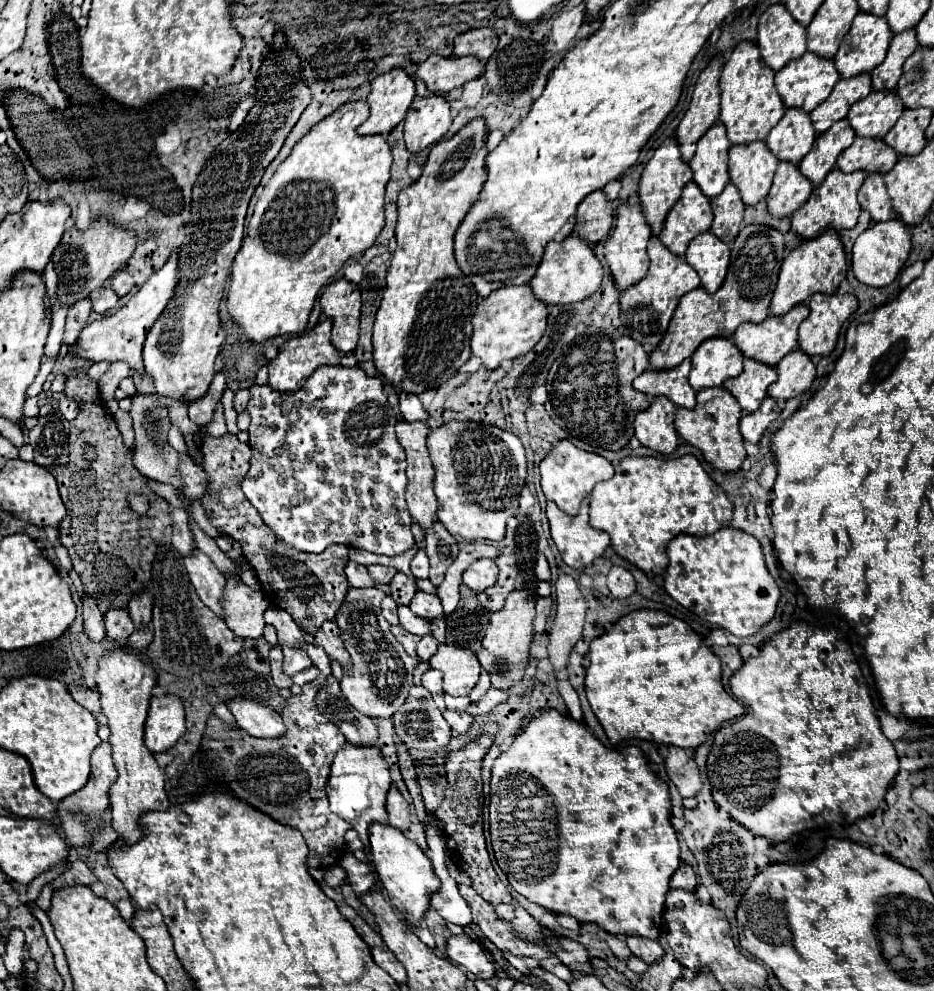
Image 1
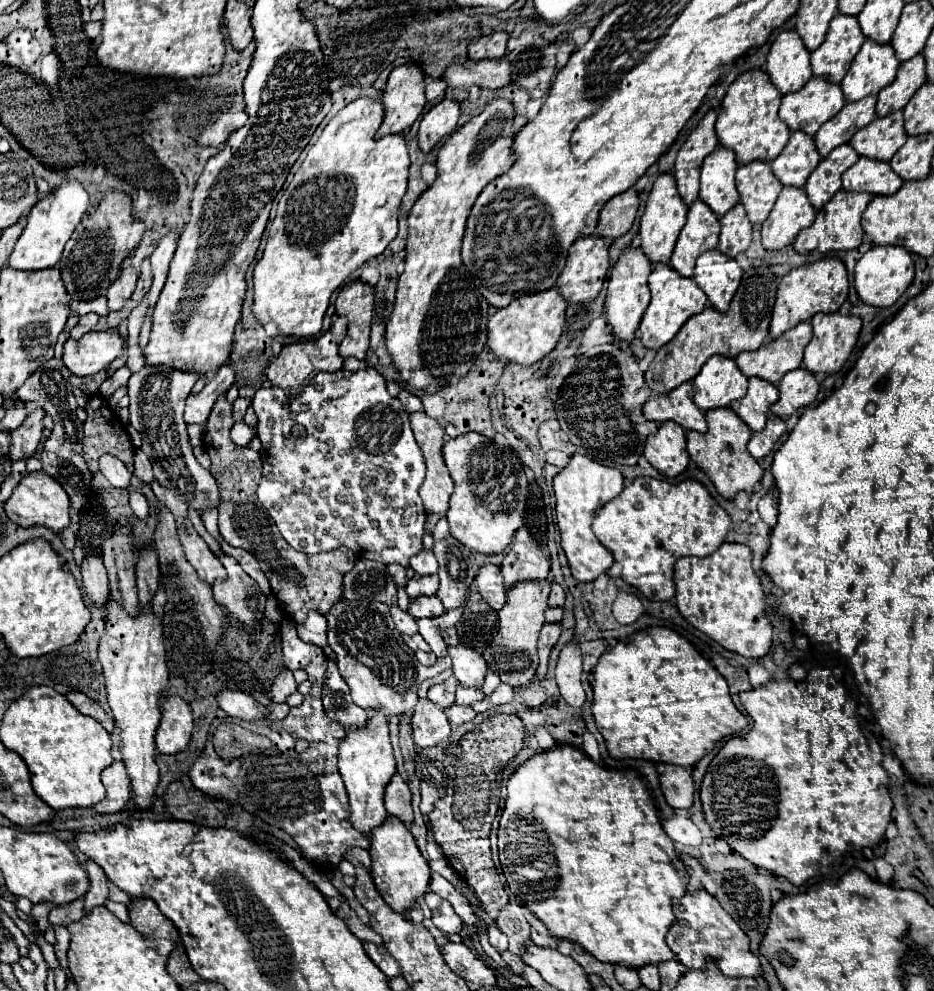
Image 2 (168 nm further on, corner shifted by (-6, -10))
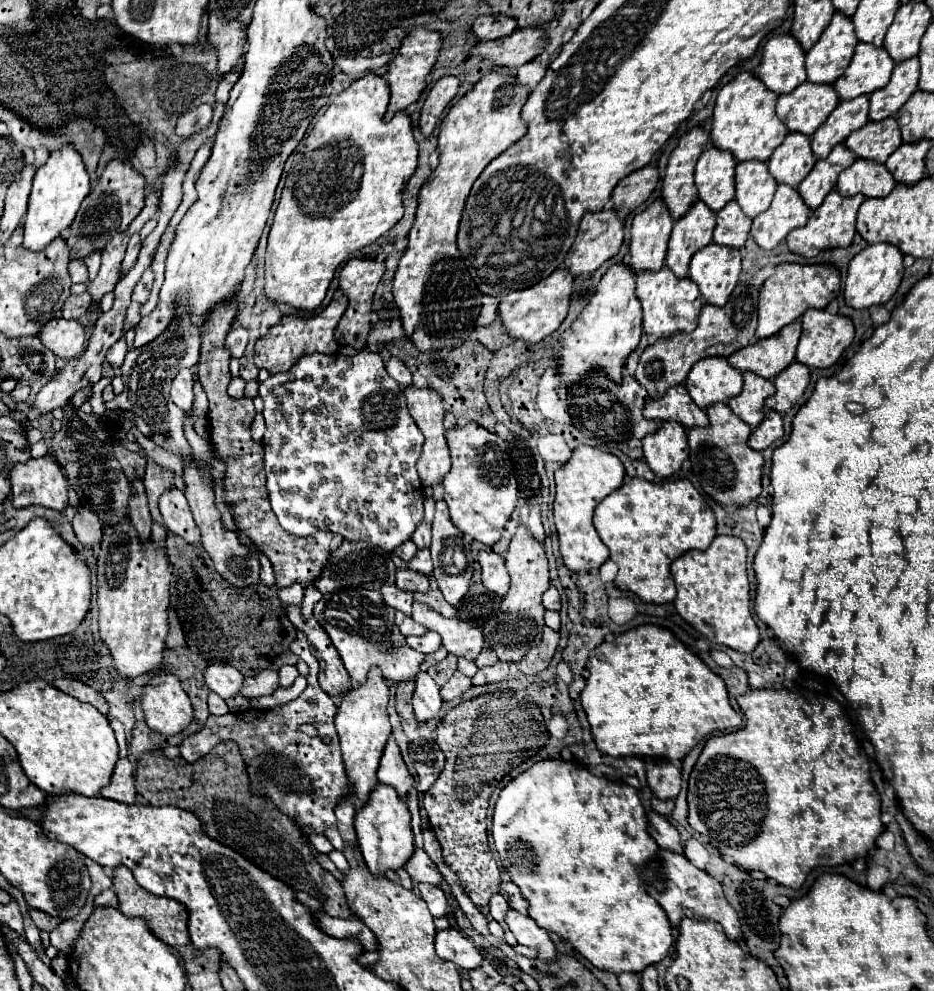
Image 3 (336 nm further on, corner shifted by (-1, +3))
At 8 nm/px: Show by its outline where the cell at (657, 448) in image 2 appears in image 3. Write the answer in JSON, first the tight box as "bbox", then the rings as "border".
{"bbox":[643,423,689,479],"border":[[[661,423],[657,433],[643,439],[643,453],[649,469],[659,479],[671,477],[689,457],[685,427],[677,423]]]}

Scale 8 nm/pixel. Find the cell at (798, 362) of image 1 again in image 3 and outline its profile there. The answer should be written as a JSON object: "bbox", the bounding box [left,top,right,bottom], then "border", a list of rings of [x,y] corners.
{"bbox":[765,361,809,413],"border":[[[795,361],[785,371],[781,371],[781,375],[777,375],[773,383],[777,387],[777,393],[769,397],[765,405],[777,413],[785,413],[805,393],[809,385],[809,369]]]}

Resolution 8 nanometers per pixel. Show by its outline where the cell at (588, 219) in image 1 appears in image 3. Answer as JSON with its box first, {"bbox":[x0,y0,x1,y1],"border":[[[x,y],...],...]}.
{"bbox":[613,163,659,215],"border":[[[655,163],[645,165],[643,169],[633,171],[613,191],[613,209],[619,211],[619,215],[629,215],[633,209],[637,209],[641,203],[649,199],[649,195],[655,191],[659,181],[659,171]]]}

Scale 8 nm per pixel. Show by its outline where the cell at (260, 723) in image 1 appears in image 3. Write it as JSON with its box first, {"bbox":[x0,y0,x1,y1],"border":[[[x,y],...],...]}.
{"bbox":[203,663,243,699],"border":[[[223,663],[209,665],[203,671],[203,675],[205,675],[207,687],[211,691],[215,691],[217,695],[221,695],[223,699],[237,695],[241,685],[243,685],[243,675],[235,667],[229,667],[229,665],[223,665]]]}

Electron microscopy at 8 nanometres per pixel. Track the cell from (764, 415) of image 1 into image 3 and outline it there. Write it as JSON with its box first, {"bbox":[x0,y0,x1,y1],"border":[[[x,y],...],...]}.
{"bbox":[749,411,783,451],"border":[[[767,411],[763,423],[751,433],[749,447],[755,451],[765,451],[771,447],[777,439],[783,437],[783,421],[777,411]]]}

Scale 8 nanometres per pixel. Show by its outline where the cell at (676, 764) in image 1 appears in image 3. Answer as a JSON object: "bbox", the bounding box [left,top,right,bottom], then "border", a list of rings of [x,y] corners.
{"bbox":[647,759,681,799],"border":[[[667,759],[647,761],[647,785],[657,799],[675,799],[681,791],[681,771]]]}

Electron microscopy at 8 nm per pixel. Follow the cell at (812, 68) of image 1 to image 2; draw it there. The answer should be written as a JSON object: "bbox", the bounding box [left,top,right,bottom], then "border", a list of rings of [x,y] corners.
{"bbox":[780,76,846,136],"border":[[[812,76],[798,92],[782,96],[780,118],[790,130],[802,130],[814,136],[826,120],[842,110],[844,104],[846,98],[840,84],[830,82],[826,76]]]}

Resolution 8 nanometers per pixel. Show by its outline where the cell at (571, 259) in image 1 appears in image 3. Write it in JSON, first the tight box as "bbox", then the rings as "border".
{"bbox":[565,209,623,275],"border":[[[613,209],[587,213],[579,225],[577,239],[565,257],[565,269],[573,275],[599,269],[607,259],[619,253],[619,247],[623,245],[623,227],[623,219]]]}

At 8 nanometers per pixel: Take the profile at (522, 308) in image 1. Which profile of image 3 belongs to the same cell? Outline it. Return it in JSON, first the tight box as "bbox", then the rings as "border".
{"bbox":[499,269,573,345],"border":[[[567,269],[553,271],[549,279],[543,279],[541,283],[525,291],[511,291],[509,295],[505,295],[505,299],[501,299],[501,305],[499,305],[503,327],[515,339],[523,339],[531,345],[539,343],[543,337],[555,333],[563,323],[569,309],[571,291],[573,291],[573,275]]]}

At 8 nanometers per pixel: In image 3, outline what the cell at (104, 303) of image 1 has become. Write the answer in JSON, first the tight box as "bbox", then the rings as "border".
{"bbox":[121,233,141,273],"border":[[[135,233],[135,235],[129,239],[127,253],[125,253],[125,259],[123,259],[123,263],[121,263],[121,271],[123,271],[123,273],[127,273],[129,267],[133,267],[133,263],[137,261],[139,249],[141,249],[141,237],[139,237],[139,233]]]}

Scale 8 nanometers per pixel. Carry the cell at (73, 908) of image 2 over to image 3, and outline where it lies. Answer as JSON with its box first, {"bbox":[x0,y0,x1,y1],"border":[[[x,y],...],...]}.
{"bbox":[29,911,59,933],"border":[[[29,911],[29,915],[31,915],[31,919],[33,919],[33,923],[35,923],[35,927],[39,929],[39,931],[47,931],[47,933],[51,933],[59,923],[57,923],[57,919],[49,919],[49,915],[41,915],[41,911]]]}

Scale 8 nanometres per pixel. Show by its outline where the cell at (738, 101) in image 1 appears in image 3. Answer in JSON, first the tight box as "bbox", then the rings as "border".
{"bbox":[711,73,787,161],"border":[[[741,73],[731,83],[727,83],[715,103],[711,121],[711,141],[717,149],[729,151],[737,161],[769,161],[773,151],[787,137],[787,127],[775,115],[777,95],[769,91],[755,75]]]}

